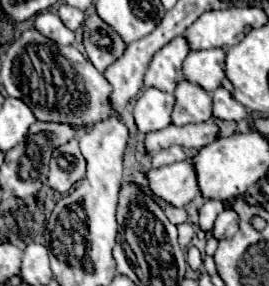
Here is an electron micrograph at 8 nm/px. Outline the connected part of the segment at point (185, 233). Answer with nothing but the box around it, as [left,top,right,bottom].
[177,222,195,248]

